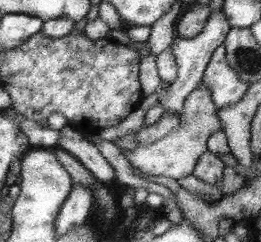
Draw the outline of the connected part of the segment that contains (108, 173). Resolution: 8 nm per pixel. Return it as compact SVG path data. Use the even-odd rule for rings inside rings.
M67 126L60 130L60 140L56 148L70 153L98 182L106 185L114 181L115 171L96 149L93 139L83 137L82 133Z

